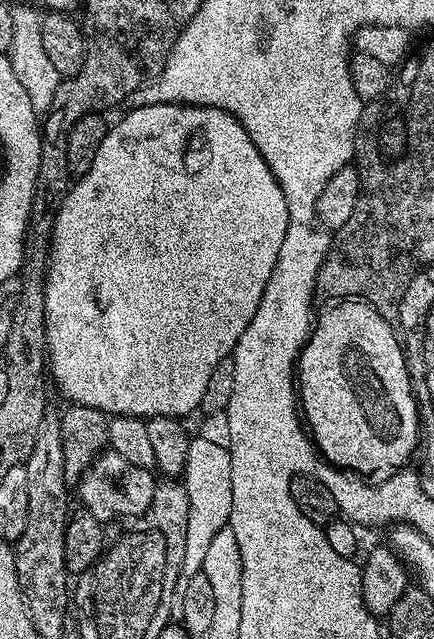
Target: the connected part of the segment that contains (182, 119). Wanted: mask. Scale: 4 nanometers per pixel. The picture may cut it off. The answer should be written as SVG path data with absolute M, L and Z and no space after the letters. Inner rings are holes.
M156 102L150 106L133 106L130 111L130 114L123 115L114 126L112 123L106 129L103 144L99 144L99 152L95 152L95 160L91 160L91 168L70 185L69 191L61 201L60 208L57 209L53 235L49 241L49 267L45 277L45 348L47 351L47 366L51 371L52 381L53 378L57 381L62 396L69 398L65 400L70 403L102 410L106 416L122 414L123 416L135 416L146 420L167 416L168 418L181 420L186 417L184 414L191 413L193 409L196 411L200 407L203 392L211 381L211 372L215 372L215 368L219 363L226 361L232 355L233 350L237 347L239 336L243 336L247 324L251 324L251 320L255 316L255 308L259 308L259 300L263 300L263 288L267 288L267 284L271 280L275 260L279 260L279 248L283 248L283 236L287 236L287 224L289 223L287 200L283 196L283 188L279 188L271 168L267 168L263 156L259 156L259 148L255 148L255 144L251 144L251 136L245 131L243 124L239 124L239 120L235 120L235 116L231 116L226 110L211 108L210 106L186 106L180 102Z

